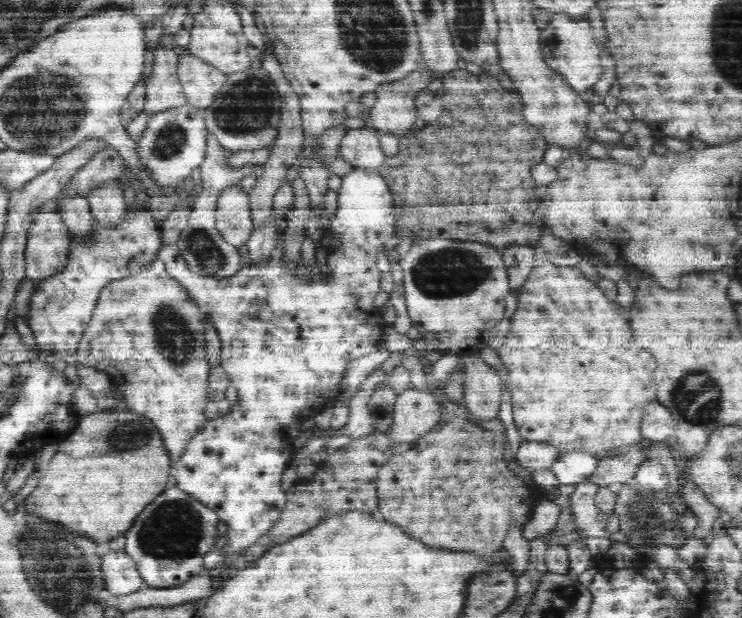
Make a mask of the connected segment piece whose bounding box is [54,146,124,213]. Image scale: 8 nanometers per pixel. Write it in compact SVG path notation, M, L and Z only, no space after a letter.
M106 147L98 152L94 158L90 158L63 187L59 198L54 200L56 211L59 212L59 202L68 195L80 193L87 198L87 194L97 186L110 184L114 178L122 174L122 162L124 159L118 155L114 147Z

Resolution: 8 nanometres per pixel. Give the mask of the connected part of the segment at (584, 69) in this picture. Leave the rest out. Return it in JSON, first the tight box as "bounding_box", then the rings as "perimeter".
{"bounding_box":[540,13,602,92],"perimeter":[[[552,13],[550,25],[540,30],[543,58],[550,70],[562,76],[575,91],[589,92],[602,74],[602,66],[598,66],[598,34],[594,34],[594,26],[590,26],[587,17],[574,18],[568,14]]]}

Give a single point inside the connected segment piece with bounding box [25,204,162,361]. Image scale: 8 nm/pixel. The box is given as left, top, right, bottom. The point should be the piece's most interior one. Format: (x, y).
(60, 309)

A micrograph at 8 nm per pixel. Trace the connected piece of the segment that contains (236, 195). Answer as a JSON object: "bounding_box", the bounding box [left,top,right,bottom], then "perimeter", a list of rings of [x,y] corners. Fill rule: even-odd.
{"bounding_box":[215,185,255,246],"perimeter":[[[239,185],[225,188],[218,195],[215,226],[232,246],[248,242],[255,226],[250,215],[250,197]]]}

